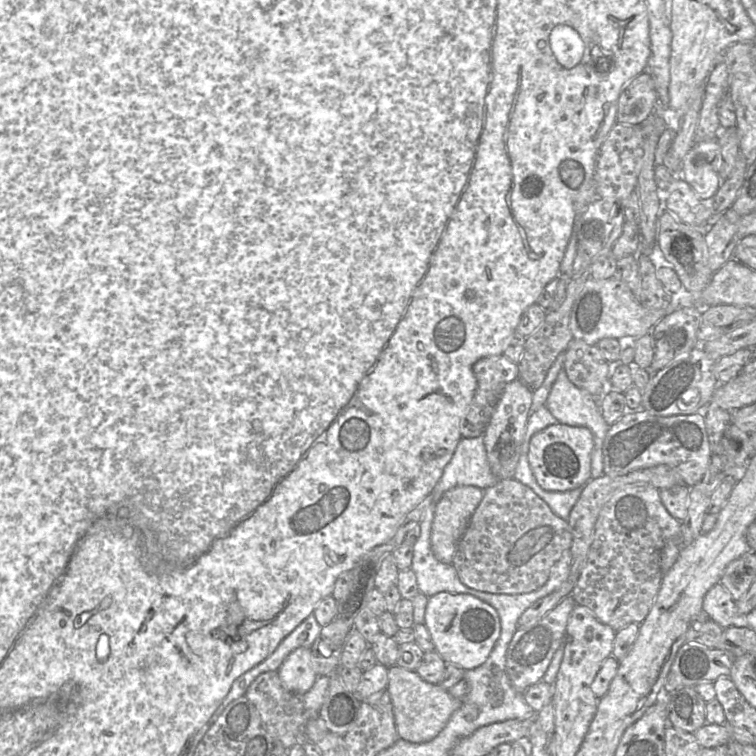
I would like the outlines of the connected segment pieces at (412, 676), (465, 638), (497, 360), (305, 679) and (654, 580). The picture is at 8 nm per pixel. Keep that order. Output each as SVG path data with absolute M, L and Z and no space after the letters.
M398 665L388 670L387 690L393 705L398 737L412 743L424 743L435 738L462 703L461 699L453 697L439 684L431 684L422 679L416 671Z
M440 592L429 597L424 621L437 653L447 664L454 664L463 670L483 664L500 636L497 611L488 603L465 593Z
M503 354L479 359L473 372L477 388L463 419L463 438L483 436L505 386L518 379L517 364Z
M299 647L292 651L278 670L279 677L286 689L303 695L315 683L318 675L312 668L312 651Z
M647 483L618 488L599 512L586 564L570 596L616 632L631 623L641 624L661 585L661 552L669 540L680 536L681 521L668 513L658 489Z

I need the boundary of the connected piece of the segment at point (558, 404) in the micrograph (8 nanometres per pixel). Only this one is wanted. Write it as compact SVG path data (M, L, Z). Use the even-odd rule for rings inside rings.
M562 367L552 385L551 391L545 403L545 406L560 424L566 424L569 426L584 426L591 431L594 440L594 447L591 454L591 479L598 478L604 474L601 469L601 459L603 458L602 448L609 428L609 425L605 422L602 416L601 409L599 407L599 400L600 399L595 398L588 391L575 386L568 379L567 374Z

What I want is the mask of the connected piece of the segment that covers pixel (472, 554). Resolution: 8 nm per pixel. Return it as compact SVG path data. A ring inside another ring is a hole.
M514 478L497 480L492 486L483 489L483 496L479 505L474 510L469 523L457 543L452 565L456 570L459 580L468 588L492 594L521 594L535 591L542 587L548 580L552 565L560 558L564 550L571 546L571 531L566 520L555 515L550 507L535 494L528 486L520 483Z

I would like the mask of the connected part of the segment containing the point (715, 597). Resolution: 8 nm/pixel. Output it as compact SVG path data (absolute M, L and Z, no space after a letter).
M720 583L715 584L705 595L703 611L722 628L733 625L734 618L740 616L737 611L736 601Z

